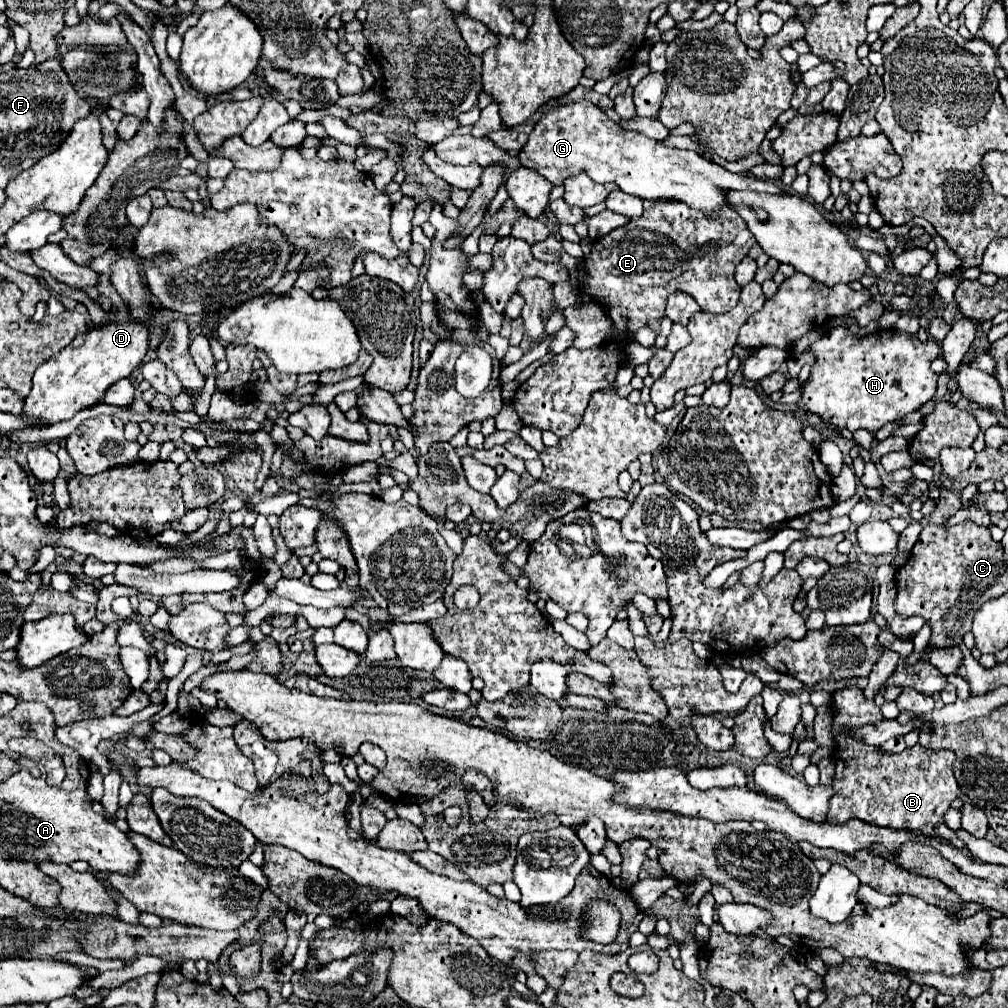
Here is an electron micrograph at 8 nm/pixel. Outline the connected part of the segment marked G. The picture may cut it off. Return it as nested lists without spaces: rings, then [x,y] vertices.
[[[588,99],[558,105],[546,111],[528,135],[528,143],[518,153],[518,159],[524,167],[536,169],[554,185],[562,185],[570,173],[578,173],[584,169],[594,181],[614,181],[622,191],[630,195],[652,201],[678,199],[704,213],[718,211],[722,205],[726,205],[728,189],[784,193],[784,189],[772,181],[762,181],[742,173],[730,173],[722,165],[698,155],[696,151],[674,149],[668,147],[664,141],[624,129]]]

